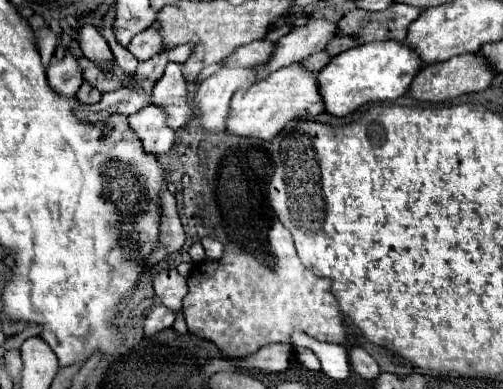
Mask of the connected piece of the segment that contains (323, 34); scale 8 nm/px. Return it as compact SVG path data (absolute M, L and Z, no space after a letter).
M309 20L305 26L291 28L289 34L277 40L271 62L267 62L267 66L255 68L257 80L263 80L267 74L283 66L301 62L303 58L323 50L325 44L335 36L335 32L337 32L337 22L329 20Z

